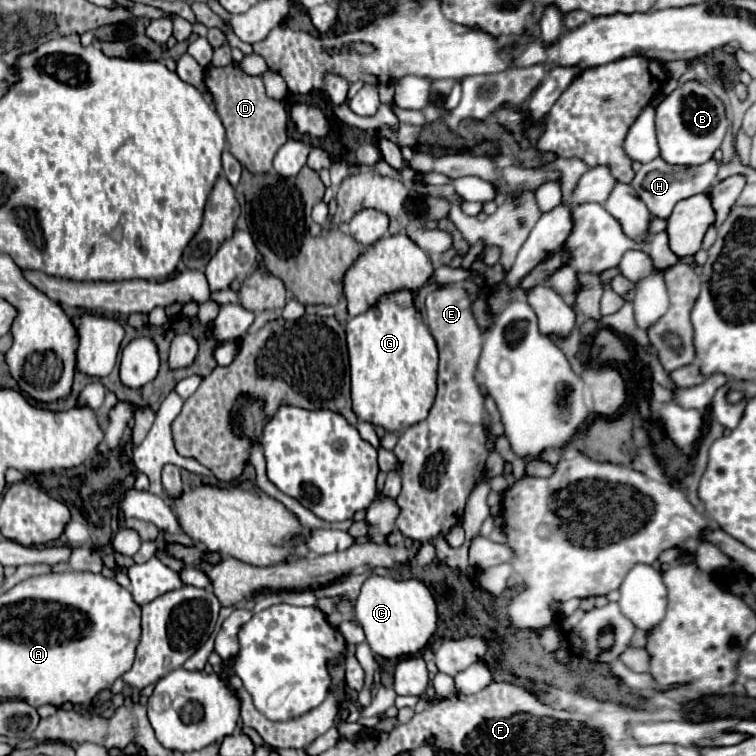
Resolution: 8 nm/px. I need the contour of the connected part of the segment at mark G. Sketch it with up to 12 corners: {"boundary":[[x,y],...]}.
{"boundary":[[408,289],[346,323],[352,409],[428,417],[438,349]]}

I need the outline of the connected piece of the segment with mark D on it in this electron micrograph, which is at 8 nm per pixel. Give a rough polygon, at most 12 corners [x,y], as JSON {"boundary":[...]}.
{"boundary":[[238,63],[208,65],[206,93],[242,167],[270,171],[286,107]]}

